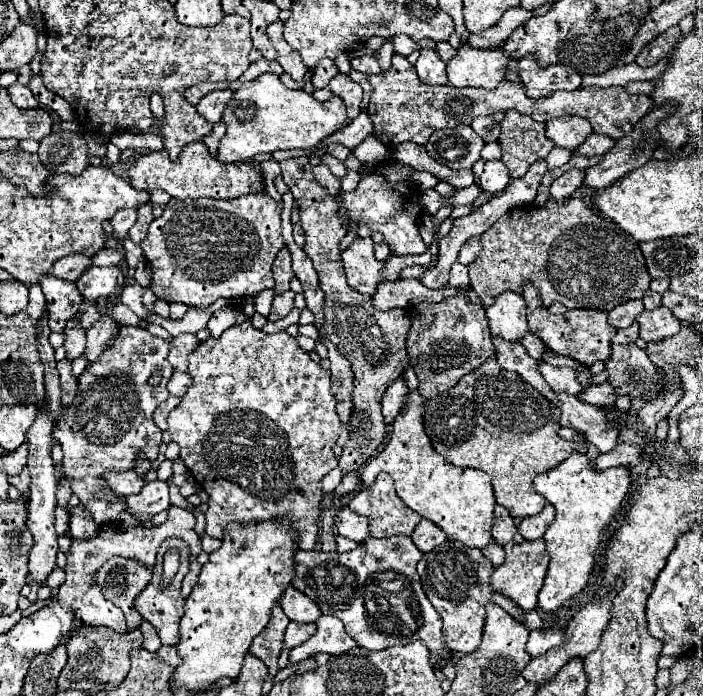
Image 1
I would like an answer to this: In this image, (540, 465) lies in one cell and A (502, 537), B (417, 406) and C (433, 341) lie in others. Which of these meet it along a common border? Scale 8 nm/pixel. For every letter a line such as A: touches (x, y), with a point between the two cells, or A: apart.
A: touches (506, 510)
B: touches (450, 461)
C: touches (460, 379)

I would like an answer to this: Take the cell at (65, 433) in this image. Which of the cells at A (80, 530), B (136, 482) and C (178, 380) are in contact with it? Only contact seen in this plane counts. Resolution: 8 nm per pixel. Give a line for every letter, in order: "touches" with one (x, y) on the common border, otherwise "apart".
A: touches (91, 513)
B: touches (115, 471)
C: touches (167, 383)

